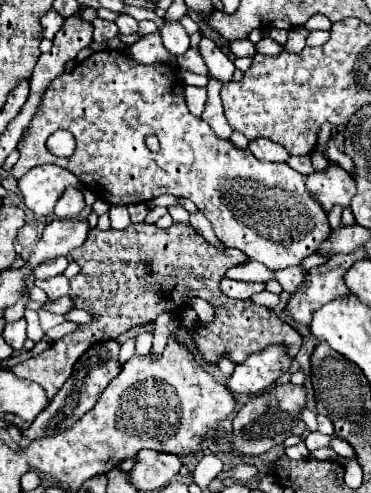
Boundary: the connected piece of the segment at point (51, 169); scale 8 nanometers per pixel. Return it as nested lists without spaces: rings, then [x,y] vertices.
[[[37,165],[19,181],[23,201],[37,217],[53,215],[57,199],[69,187],[83,189],[77,175],[59,165]]]

